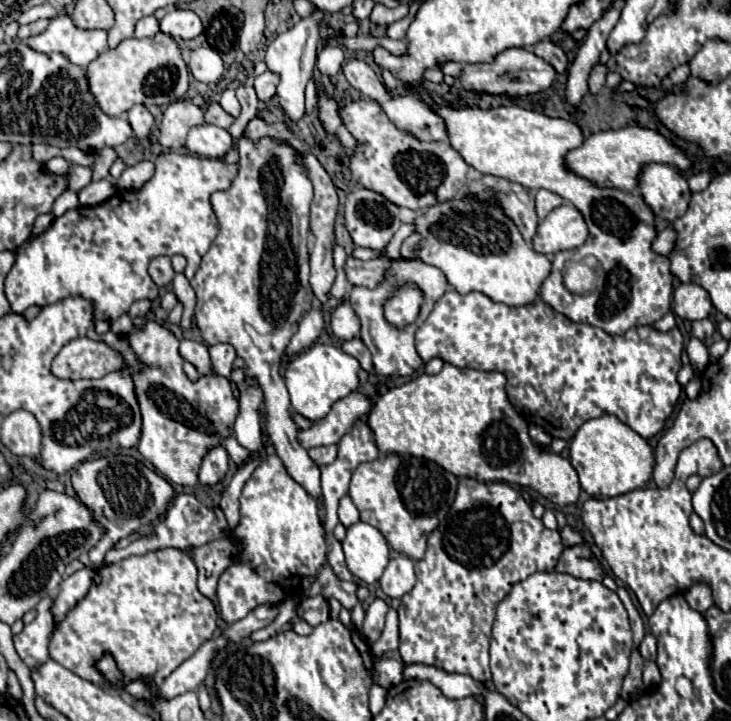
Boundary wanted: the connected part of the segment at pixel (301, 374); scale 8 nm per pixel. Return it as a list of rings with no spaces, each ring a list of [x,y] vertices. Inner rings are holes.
[[[316,342],[312,348],[306,348],[304,352],[292,356],[290,362],[286,364],[284,380],[286,380],[286,388],[290,392],[292,408],[300,416],[304,416],[312,422],[324,418],[330,412],[332,402],[352,394],[358,388],[358,384],[360,384],[358,370],[360,370],[360,364],[356,358],[342,352],[338,346]]]

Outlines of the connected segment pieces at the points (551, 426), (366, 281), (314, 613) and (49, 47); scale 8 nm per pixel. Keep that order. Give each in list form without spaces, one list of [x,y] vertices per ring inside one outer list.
[[[448,288],[448,292],[436,302],[428,320],[416,330],[416,340],[416,350],[424,362],[440,356],[444,362],[458,368],[502,372],[508,380],[506,392],[510,402],[534,424],[544,426],[552,438],[562,438],[566,442],[586,420],[602,414],[616,416],[642,438],[650,440],[664,430],[682,398],[682,386],[676,378],[682,368],[682,334],[678,328],[658,332],[652,326],[638,326],[630,328],[622,336],[610,336],[592,324],[568,320],[540,298],[526,306],[508,306],[492,302],[480,292],[462,296],[454,288]]]
[[[350,256],[344,264],[344,272],[346,272],[346,278],[352,286],[374,288],[380,284],[388,262],[390,260],[386,260],[386,258],[374,258],[368,262],[362,262],[362,260],[356,260]]]
[[[312,596],[304,599],[297,608],[297,614],[305,619],[310,626],[318,626],[322,622],[328,622],[328,600],[324,596]]]
[[[58,14],[44,34],[28,38],[26,44],[44,54],[60,52],[80,68],[86,68],[108,46],[104,30],[80,30],[68,14]]]

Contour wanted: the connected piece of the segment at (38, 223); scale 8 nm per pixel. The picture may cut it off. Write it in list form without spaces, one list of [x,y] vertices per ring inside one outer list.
[[[52,213],[41,214],[40,216],[38,216],[33,225],[31,236],[37,237],[41,233],[43,233],[51,225],[54,219],[55,217]]]

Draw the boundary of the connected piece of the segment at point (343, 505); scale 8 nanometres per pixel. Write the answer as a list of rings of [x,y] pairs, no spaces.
[[[344,496],[344,498],[340,500],[338,518],[340,518],[340,522],[342,522],[346,528],[358,522],[358,510],[356,510],[356,506],[354,506],[354,502],[352,502],[350,496]]]

